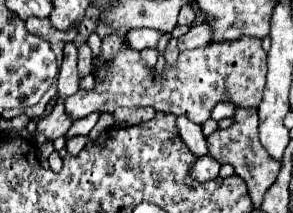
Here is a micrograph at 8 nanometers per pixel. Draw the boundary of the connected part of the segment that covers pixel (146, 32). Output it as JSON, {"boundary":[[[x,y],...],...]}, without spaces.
{"boundary":[[[136,28],[136,30],[128,30],[126,40],[128,46],[134,50],[142,50],[142,48],[156,48],[160,34],[164,36],[164,32],[160,30],[152,30],[152,28]]]}

